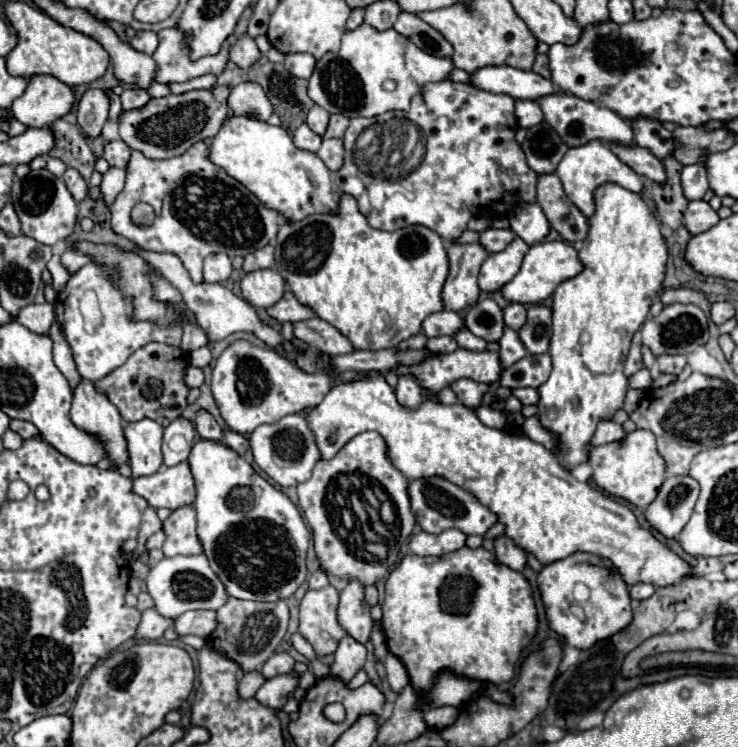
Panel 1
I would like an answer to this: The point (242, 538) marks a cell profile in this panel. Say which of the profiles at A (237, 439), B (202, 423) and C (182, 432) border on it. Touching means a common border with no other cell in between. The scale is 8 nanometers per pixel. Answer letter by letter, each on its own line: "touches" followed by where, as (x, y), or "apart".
A: touches (231, 448)
B: touches (209, 439)
C: touches (191, 448)

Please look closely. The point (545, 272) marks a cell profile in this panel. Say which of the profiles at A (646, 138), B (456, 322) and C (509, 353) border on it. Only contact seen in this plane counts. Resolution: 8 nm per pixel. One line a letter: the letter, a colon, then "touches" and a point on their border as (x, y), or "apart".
A: apart
B: apart
C: apart

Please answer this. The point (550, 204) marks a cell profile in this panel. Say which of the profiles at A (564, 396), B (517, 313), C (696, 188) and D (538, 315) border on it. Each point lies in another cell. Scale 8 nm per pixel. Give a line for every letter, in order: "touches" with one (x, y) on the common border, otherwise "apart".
A: touches (587, 230)
B: apart
C: apart
D: apart

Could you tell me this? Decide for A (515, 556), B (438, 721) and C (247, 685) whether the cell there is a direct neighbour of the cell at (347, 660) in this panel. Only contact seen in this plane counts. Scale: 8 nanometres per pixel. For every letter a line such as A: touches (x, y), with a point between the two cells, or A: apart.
A: apart
B: apart
C: apart

